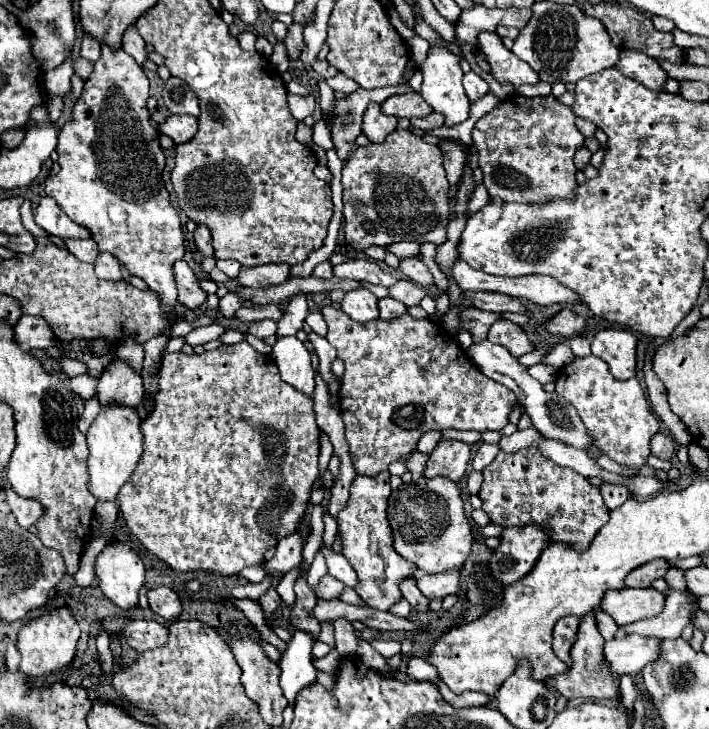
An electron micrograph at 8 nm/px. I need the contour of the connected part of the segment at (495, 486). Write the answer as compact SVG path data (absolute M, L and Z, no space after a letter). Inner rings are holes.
M535 446L519 452L503 452L483 470L483 484L479 490L483 510L493 524L509 526L539 526L551 542L563 542L573 550L587 550L595 534L605 526L609 510L603 502L601 490L571 468L563 468L545 458Z

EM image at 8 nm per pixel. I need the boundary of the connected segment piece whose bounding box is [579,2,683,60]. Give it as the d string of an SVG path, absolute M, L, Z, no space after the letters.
M599 2L599 4L579 4L581 10L587 14L587 16L593 16L597 20L603 22L609 38L611 38L611 44L619 50L627 50L627 48L633 48L633 50L639 50L639 52L645 52L647 56L651 58L665 58L665 60L683 60L683 52L673 44L673 34L671 32L659 32L655 30L653 22L649 16L645 16L643 12L631 8L631 6L625 6L625 4L607 4L607 2Z

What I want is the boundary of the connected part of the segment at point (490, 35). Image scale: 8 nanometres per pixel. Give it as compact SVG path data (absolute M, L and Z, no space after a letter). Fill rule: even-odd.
M481 32L477 36L477 50L485 54L485 60L491 66L489 74L499 84L511 84L517 88L521 84L539 82L539 76L529 68L529 64L521 62L511 50L507 50L495 32Z

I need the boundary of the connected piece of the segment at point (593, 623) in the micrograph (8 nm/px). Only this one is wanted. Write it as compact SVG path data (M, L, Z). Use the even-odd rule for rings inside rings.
M589 612L581 618L579 624L579 632L577 632L577 640L571 648L571 656L573 656L573 668L569 672L557 674L551 678L553 686L567 698L573 696L597 696L597 698L613 698L613 696L621 696L619 694L619 686L617 680L613 680L613 676L609 676L609 672L605 672L605 668L601 668L601 648L603 648L605 640L597 630L597 620L595 620L595 612Z

